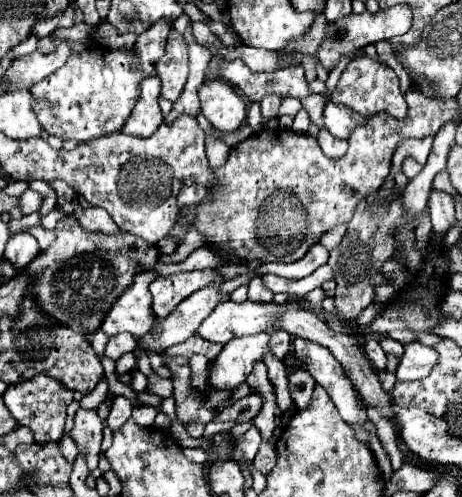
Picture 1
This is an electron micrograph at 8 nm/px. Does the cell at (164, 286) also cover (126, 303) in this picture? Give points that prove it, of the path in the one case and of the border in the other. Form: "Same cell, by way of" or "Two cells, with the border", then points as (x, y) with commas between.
Two cells, with the border (154, 315), (152, 309), (152, 296), (149, 290), (149, 286), (154, 279), (157, 279), (157, 276)

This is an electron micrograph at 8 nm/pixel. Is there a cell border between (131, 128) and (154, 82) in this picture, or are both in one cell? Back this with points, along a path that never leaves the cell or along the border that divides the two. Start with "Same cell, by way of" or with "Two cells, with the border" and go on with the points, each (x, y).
Same cell, by way of (145, 106)

